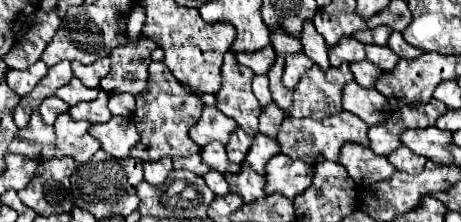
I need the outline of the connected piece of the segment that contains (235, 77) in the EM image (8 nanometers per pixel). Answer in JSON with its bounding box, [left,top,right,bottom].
[215,52,261,164]

